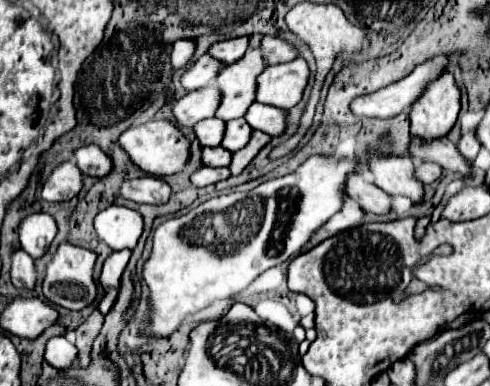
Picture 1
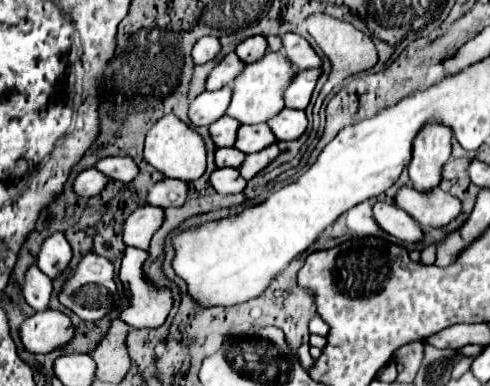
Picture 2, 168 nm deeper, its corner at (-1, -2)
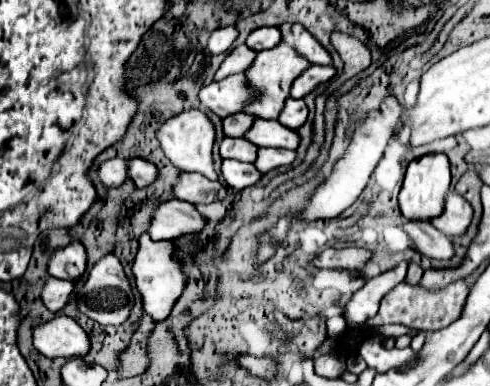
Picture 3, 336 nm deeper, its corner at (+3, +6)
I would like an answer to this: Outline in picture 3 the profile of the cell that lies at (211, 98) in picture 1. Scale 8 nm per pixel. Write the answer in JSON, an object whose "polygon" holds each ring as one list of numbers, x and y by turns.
{"polygon":[[243,74,227,76,225,80,211,82,201,88,199,100,205,108,215,112,219,118,235,114,241,110,241,104,251,98,251,90,247,88]]}

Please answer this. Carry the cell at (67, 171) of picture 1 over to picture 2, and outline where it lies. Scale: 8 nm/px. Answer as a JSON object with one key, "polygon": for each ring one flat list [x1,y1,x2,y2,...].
{"polygon":[[89,168,89,170,83,170,83,172,77,176,73,188,75,188,75,192,77,192,79,196,91,198,91,196,97,196,97,194,107,186,107,182,109,182,109,178,103,176,97,168]]}

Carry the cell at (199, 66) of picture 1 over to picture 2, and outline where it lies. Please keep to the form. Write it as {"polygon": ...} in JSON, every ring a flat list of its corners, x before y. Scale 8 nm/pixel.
{"polygon":[[235,52,227,54,209,74,207,78,207,90,219,90,223,86,227,86,229,82,235,80,235,76,239,76,239,72,243,72,245,64,243,60,239,60,239,56]]}

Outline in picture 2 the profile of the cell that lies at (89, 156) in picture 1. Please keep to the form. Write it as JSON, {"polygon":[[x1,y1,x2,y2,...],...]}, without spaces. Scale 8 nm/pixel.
{"polygon":[[111,156,111,158,99,160,95,166,111,180,119,180,123,184,135,180,135,176,139,174,139,166,131,158,113,158]]}

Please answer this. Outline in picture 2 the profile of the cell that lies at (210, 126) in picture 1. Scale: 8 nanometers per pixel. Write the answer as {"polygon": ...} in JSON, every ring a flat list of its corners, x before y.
{"polygon":[[223,116,221,120,217,120,215,124,209,126,211,138,217,146,233,146,239,128,241,128,239,120,231,120,229,116]]}

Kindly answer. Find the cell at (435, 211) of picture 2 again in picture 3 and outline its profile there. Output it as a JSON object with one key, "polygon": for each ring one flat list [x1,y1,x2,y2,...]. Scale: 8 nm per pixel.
{"polygon":[[449,192,445,198,443,214,437,218,431,218,431,224,445,236,453,238,453,236,461,236,465,232,465,228,471,222,471,216,473,216,471,204,461,194]]}

